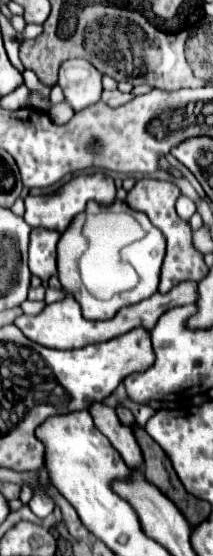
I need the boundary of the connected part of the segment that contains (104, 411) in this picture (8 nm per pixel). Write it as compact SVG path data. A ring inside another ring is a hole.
M92 402L88 406L88 412L94 418L96 428L110 440L110 444L120 452L122 460L128 466L138 468L142 464L140 456L140 446L136 444L136 438L132 436L132 428L122 424L114 412L114 408L104 406L102 402Z

